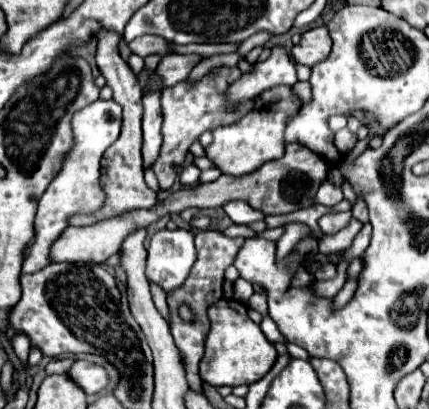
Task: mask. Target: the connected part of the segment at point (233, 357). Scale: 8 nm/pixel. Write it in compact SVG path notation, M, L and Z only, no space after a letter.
M220 299L214 305L210 305L208 319L210 319L210 329L206 333L204 341L204 357L200 361L200 377L202 381L222 387L222 385L250 385L258 379L262 379L270 367L274 365L278 353L274 345L264 337L260 327L250 321L246 313L246 305L240 303L240 309L236 309L236 299Z

